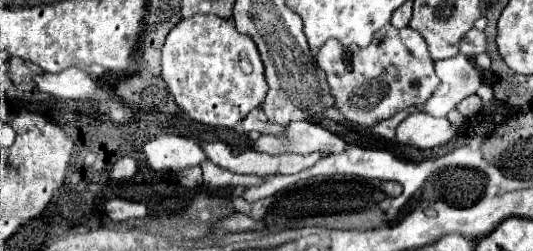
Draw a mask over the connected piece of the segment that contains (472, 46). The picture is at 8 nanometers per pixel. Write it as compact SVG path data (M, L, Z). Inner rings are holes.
M472 28L470 32L464 34L464 38L460 40L460 52L474 58L478 54L482 54L486 50L486 34Z

